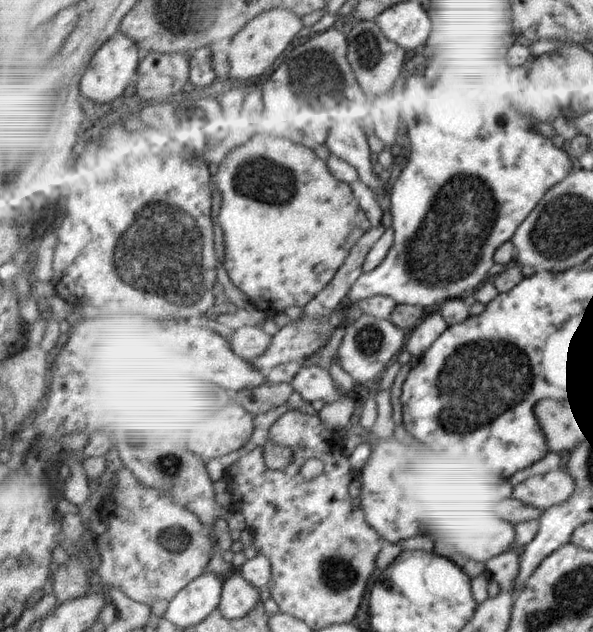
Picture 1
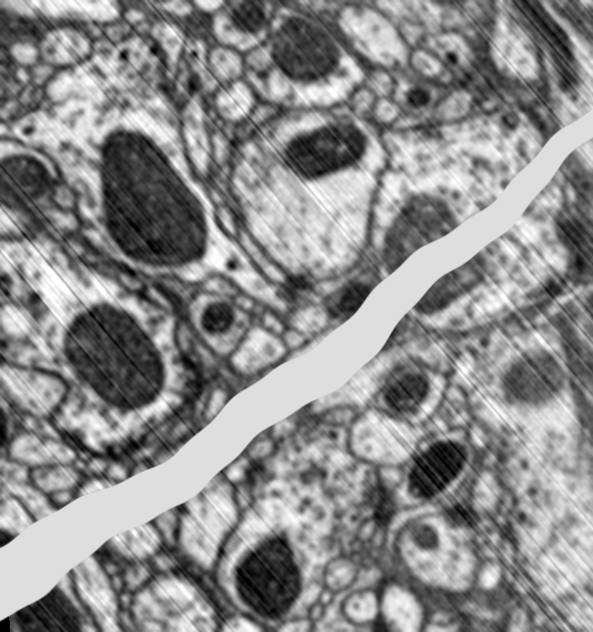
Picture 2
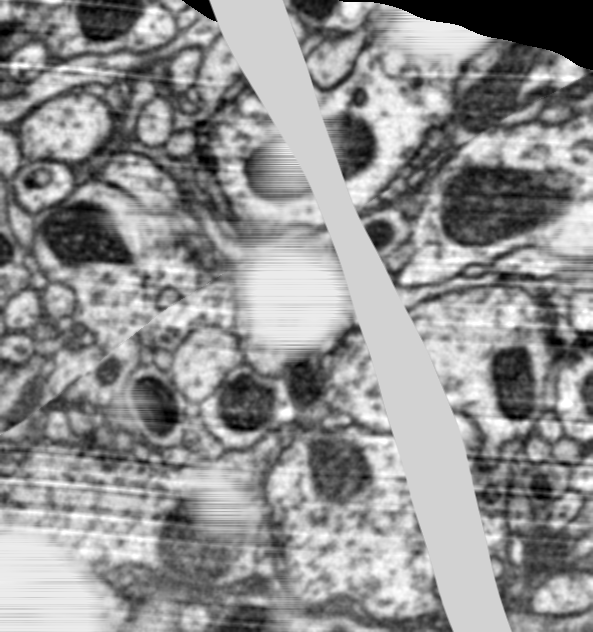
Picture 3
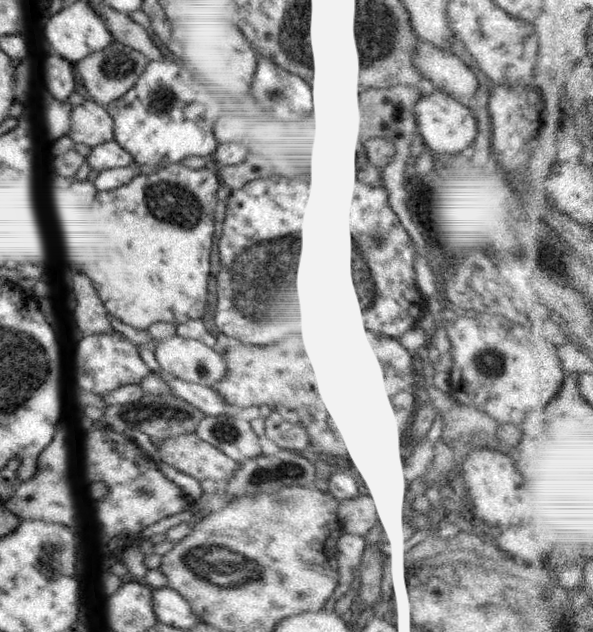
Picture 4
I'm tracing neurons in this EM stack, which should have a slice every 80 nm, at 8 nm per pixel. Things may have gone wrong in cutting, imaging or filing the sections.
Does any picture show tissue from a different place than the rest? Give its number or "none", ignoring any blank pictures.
none

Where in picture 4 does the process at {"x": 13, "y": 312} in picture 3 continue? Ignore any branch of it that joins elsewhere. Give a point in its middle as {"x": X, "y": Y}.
{"x": 127, "y": 613}

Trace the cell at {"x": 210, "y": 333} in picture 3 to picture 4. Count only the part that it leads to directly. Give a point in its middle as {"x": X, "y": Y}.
{"x": 204, "y": 461}

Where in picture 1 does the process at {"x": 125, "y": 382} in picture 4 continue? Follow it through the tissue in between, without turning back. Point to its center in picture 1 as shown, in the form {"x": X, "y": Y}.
{"x": 325, "y": 302}

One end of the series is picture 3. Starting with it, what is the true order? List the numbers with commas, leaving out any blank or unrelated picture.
3, 2, 1, 4

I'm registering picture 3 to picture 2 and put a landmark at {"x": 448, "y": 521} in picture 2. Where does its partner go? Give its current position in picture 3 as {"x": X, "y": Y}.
{"x": 107, "y": 401}

